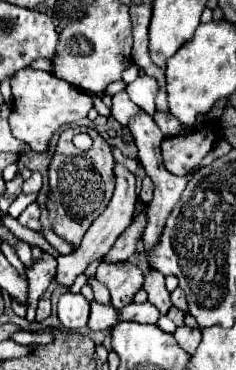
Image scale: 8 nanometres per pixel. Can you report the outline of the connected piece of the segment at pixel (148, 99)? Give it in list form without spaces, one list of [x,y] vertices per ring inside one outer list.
[[[138,76],[132,84],[126,86],[126,92],[136,106],[140,106],[148,114],[154,114],[154,110],[156,110],[155,98],[158,94],[158,82],[154,78]]]

